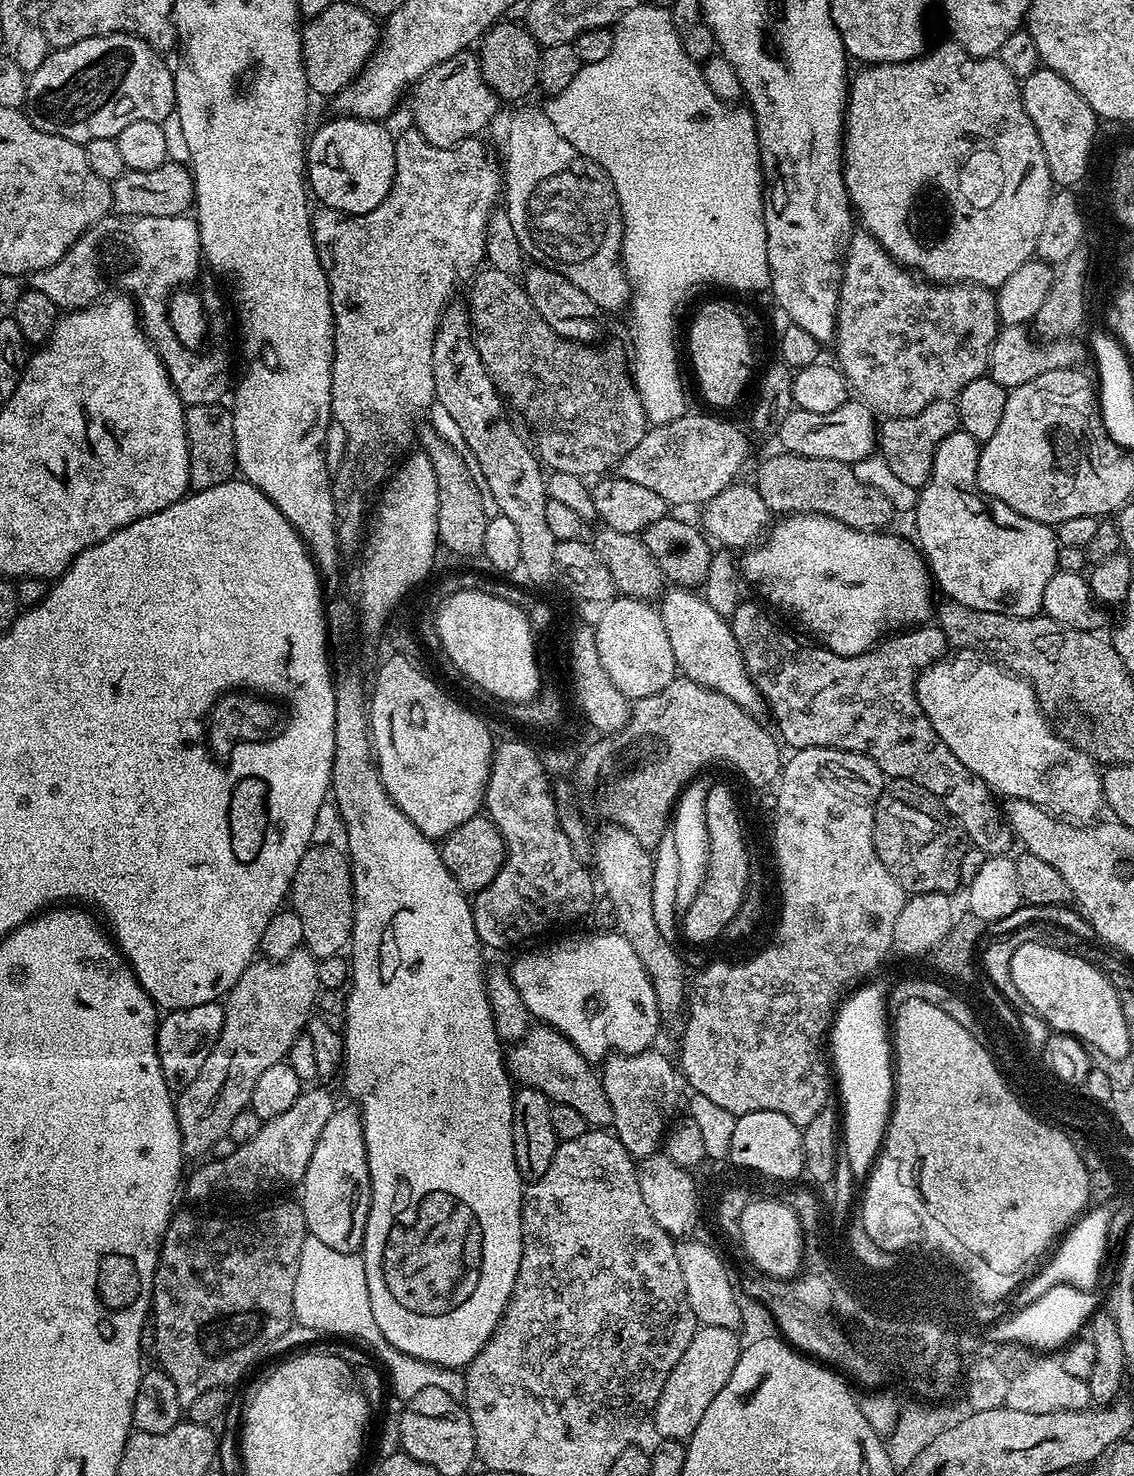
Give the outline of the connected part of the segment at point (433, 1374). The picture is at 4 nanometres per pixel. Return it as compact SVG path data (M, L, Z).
M305 1236L302 1258L298 1258L298 1278L294 1282L294 1320L297 1325L301 1324L312 1332L329 1332L332 1336L357 1336L358 1339L365 1340L378 1360L380 1355L379 1363L386 1369L391 1395L393 1392L400 1402L414 1398L414 1394L418 1394L418 1390L426 1390L426 1386L438 1386L438 1390L446 1390L450 1398L458 1401L464 1399L466 1384L463 1371L440 1368L437 1364L416 1360L386 1342L382 1330L378 1330L378 1322L374 1322L374 1310L370 1310L363 1255L355 1252L342 1254L339 1250L326 1246L326 1242L318 1242L318 1238Z

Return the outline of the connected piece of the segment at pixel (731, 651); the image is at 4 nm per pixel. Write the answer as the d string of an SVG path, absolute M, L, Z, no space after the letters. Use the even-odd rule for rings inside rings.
M679 586L669 587L659 597L658 611L666 626L666 635L670 637L670 650L674 650L679 675L726 694L726 698L730 698L730 702L738 702L742 710L753 714L765 711L766 705L760 699L760 692L744 665L742 650L738 650L731 623L720 616L699 591Z

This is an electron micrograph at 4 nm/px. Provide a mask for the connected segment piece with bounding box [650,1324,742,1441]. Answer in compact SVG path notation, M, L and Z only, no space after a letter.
M722 1326L697 1327L690 1346L686 1346L686 1354L678 1358L678 1366L674 1366L670 1378L666 1378L662 1394L650 1413L650 1420L656 1423L657 1437L687 1441L694 1430L698 1430L698 1422L702 1422L702 1414L706 1414L710 1402L714 1402L714 1394L726 1386L730 1374L734 1374L734 1366L738 1366L742 1340L736 1335L733 1329Z

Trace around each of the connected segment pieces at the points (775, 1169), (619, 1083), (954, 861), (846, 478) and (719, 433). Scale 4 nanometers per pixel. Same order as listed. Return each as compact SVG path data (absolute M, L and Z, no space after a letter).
M758 1110L745 1116L737 1116L734 1134L730 1137L728 1160L736 1163L737 1169L748 1168L750 1171L773 1175L785 1182L795 1181L805 1175L804 1133L786 1114L774 1110Z
M649 1050L637 1056L615 1053L603 1061L600 1070L603 1089L613 1107L613 1133L636 1160L659 1151L678 1102L680 1078L677 1069L673 1061L671 1064L662 1053L656 1051Z
M896 782L893 785L893 788L891 785L881 792L874 810L874 850L882 866L886 866L890 874L894 874L898 886L902 886L906 894L917 896L927 892L955 893L955 888L961 887L962 884L960 867L962 866L962 854L966 847L966 840L962 835L960 825L944 809L940 799L933 792L928 792L922 786L911 782Z
M777 453L757 468L754 479L754 486L771 513L818 513L819 516L829 516L859 532L876 532L889 527L888 523L894 517L890 498L886 498L882 490L874 490L874 486L866 486L866 482L860 481L852 465L826 458Z
M696 412L674 418L665 424L649 427L642 442L617 464L615 475L626 482L647 486L670 506L684 508L687 504L703 506L722 490L737 483L740 467L748 460L748 440L736 424L703 416Z

